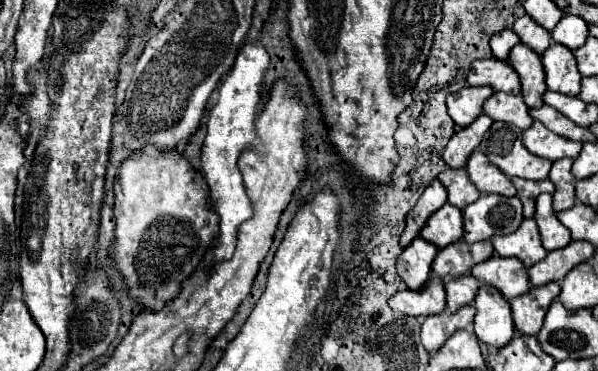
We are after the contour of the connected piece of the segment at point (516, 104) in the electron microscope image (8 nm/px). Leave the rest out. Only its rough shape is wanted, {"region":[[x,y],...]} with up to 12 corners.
{"region":[[495,92],[483,106],[493,120],[533,124],[521,96]]}

